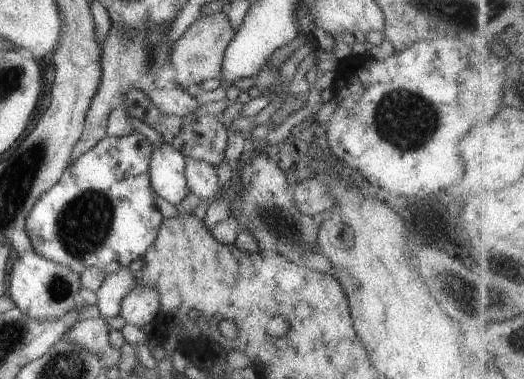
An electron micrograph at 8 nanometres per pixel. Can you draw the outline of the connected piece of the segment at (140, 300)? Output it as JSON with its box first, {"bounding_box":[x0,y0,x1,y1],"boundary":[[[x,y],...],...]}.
{"bounding_box":[120,284,160,327],"boundary":[[[137,284],[122,301],[120,316],[128,324],[143,327],[159,315],[160,295],[155,287]]]}

